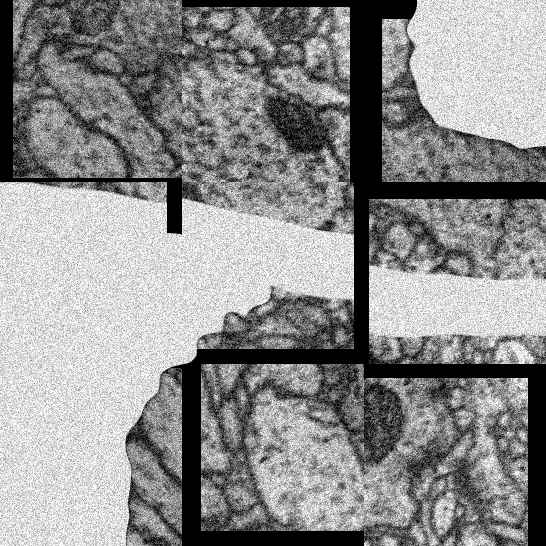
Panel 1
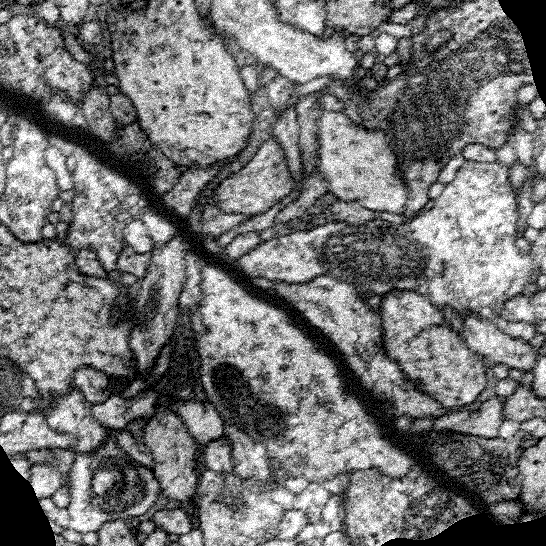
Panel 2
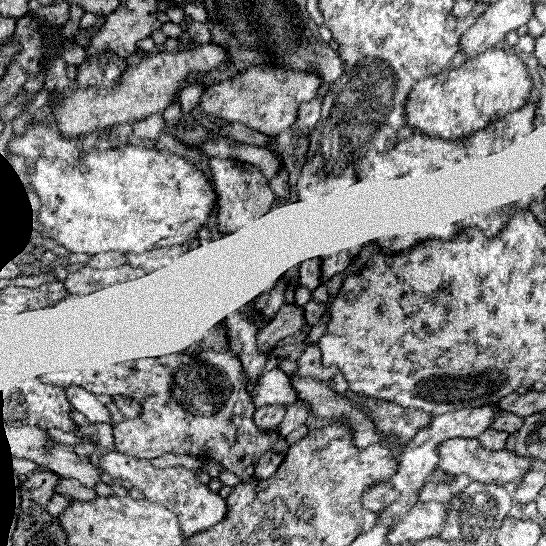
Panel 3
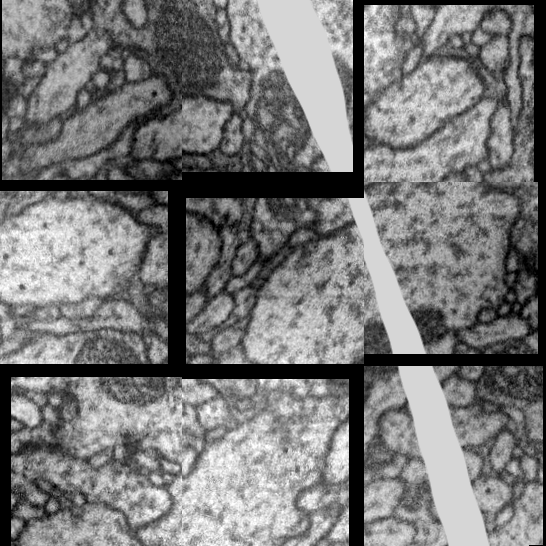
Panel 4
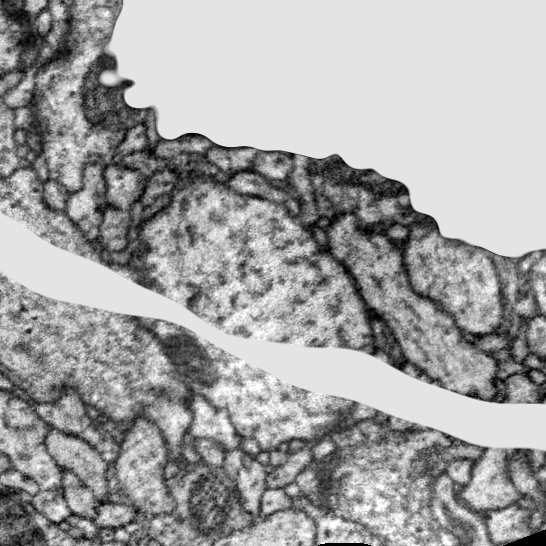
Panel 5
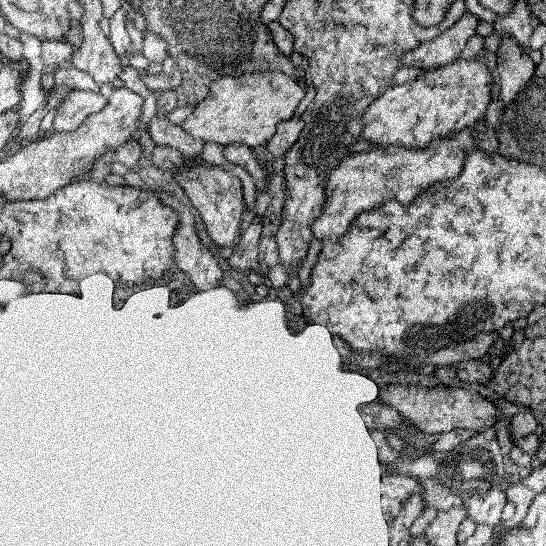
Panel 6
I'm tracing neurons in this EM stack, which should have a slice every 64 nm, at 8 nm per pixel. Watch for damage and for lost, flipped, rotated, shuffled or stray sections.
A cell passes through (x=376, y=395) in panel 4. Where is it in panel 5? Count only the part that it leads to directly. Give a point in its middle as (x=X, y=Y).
(x=211, y=423)

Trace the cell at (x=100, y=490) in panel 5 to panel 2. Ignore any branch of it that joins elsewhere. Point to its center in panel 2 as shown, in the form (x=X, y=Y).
(x=69, y=413)

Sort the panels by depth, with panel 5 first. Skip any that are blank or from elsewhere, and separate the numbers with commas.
5, 1, 4, 3, 2, 6

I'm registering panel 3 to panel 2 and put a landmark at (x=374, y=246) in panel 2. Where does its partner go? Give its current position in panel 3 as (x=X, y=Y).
(x=347, y=111)

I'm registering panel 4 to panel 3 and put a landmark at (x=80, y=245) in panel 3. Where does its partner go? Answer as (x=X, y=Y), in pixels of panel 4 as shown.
(x=7, y=299)

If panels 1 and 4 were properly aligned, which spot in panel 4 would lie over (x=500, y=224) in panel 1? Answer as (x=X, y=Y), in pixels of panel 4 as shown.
(x=207, y=515)

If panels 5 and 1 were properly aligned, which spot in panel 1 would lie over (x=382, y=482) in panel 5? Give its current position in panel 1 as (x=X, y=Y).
(x=138, y=0)

